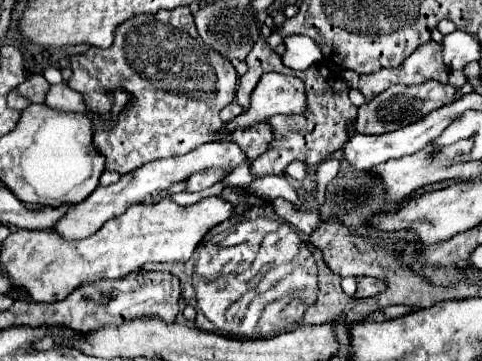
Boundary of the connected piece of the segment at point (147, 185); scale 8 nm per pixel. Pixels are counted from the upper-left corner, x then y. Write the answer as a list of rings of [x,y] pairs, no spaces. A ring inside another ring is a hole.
[[[221,140],[221,142],[209,142],[209,144],[201,144],[195,150],[181,154],[181,156],[171,156],[171,158],[163,158],[163,160],[153,160],[125,176],[121,176],[119,182],[111,184],[111,186],[99,186],[97,192],[91,192],[87,196],[87,200],[83,200],[81,204],[73,206],[73,210],[67,212],[67,216],[63,216],[63,222],[57,222],[55,232],[59,232],[63,238],[69,240],[77,240],[83,236],[93,234],[97,228],[101,228],[107,220],[111,220],[113,216],[121,216],[127,208],[131,208],[133,204],[141,204],[145,198],[167,192],[171,186],[175,186],[177,182],[187,180],[191,174],[195,172],[205,172],[205,170],[225,170],[227,174],[231,174],[237,166],[245,164],[247,156],[241,150],[239,144],[235,144],[233,140]]]

